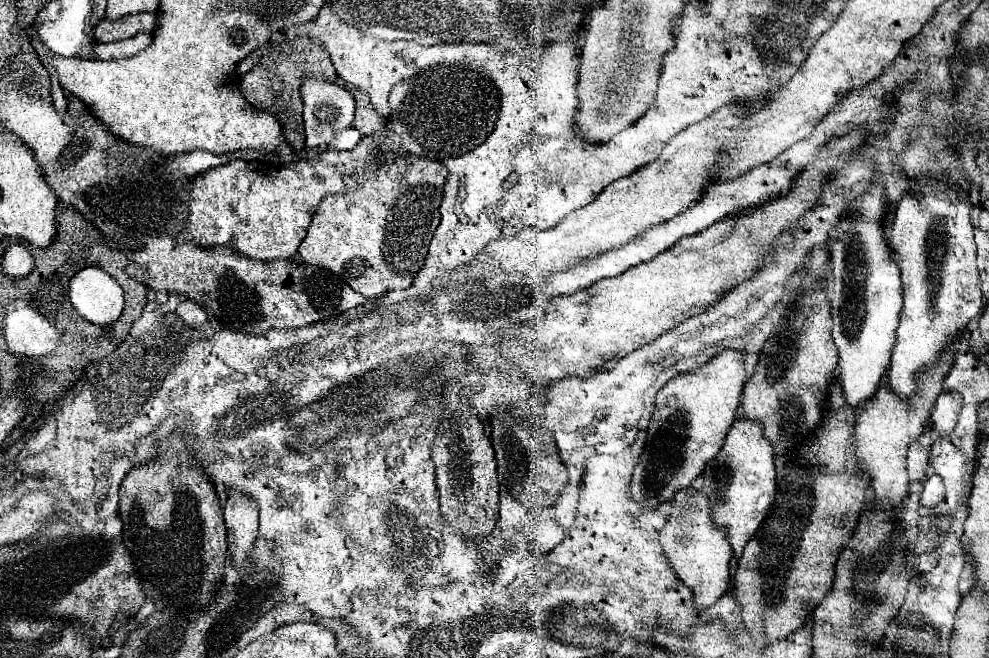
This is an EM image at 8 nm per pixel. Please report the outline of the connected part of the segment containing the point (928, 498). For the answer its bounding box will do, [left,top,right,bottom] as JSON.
[920,474,944,508]

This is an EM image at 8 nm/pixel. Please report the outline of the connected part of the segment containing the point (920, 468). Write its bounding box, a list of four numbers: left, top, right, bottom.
[906,438,930,482]

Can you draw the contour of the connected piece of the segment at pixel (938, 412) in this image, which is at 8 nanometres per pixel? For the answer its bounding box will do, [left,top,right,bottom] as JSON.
[932,392,962,436]

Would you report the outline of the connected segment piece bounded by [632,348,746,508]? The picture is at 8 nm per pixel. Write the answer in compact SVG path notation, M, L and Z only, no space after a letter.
M726 348L700 368L678 374L664 384L656 396L646 448L632 478L632 494L636 502L654 508L658 502L672 500L672 496L678 490L688 488L704 470L706 462L720 452L726 432L736 420L744 378L744 352Z

